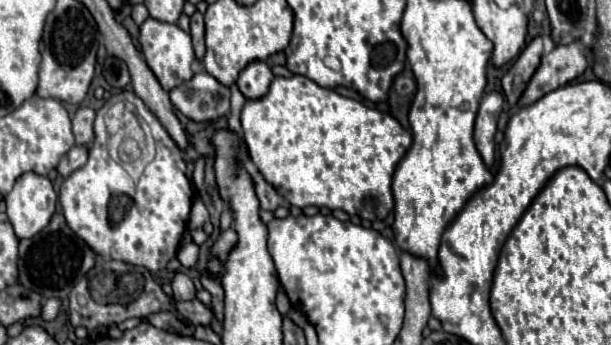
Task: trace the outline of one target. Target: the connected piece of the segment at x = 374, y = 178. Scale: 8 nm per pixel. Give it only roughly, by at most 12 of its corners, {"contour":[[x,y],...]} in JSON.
{"contour":[[306,76],[244,104],[292,206],[394,210],[412,134]]}

